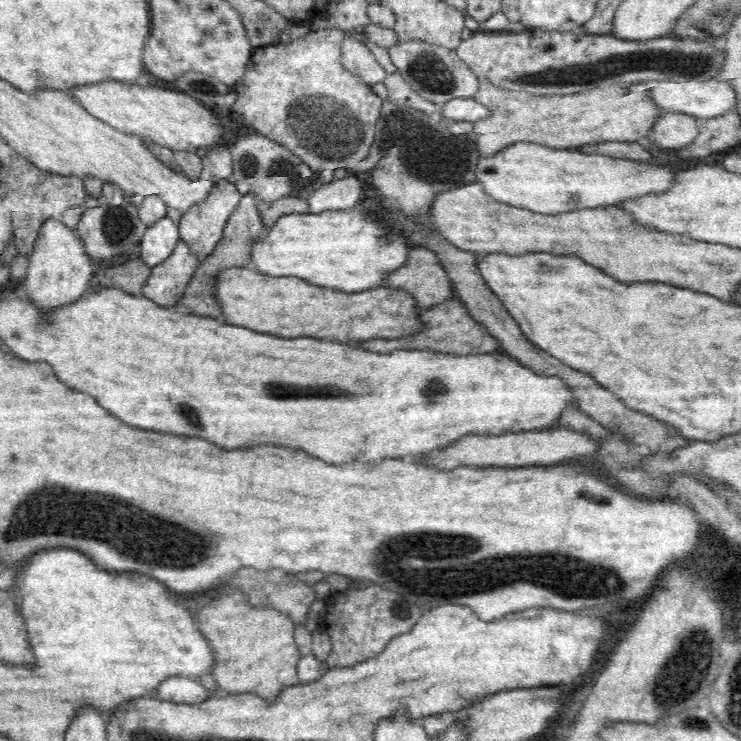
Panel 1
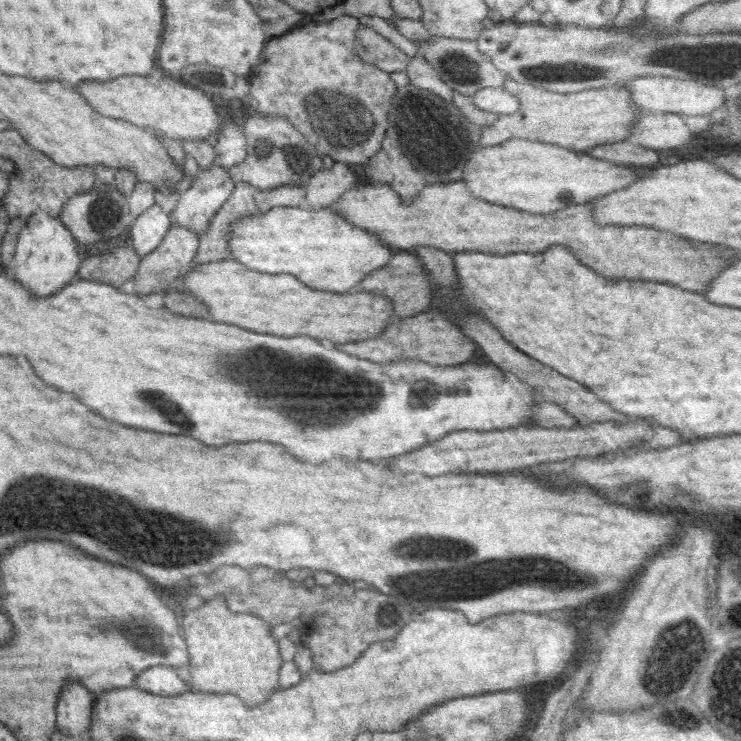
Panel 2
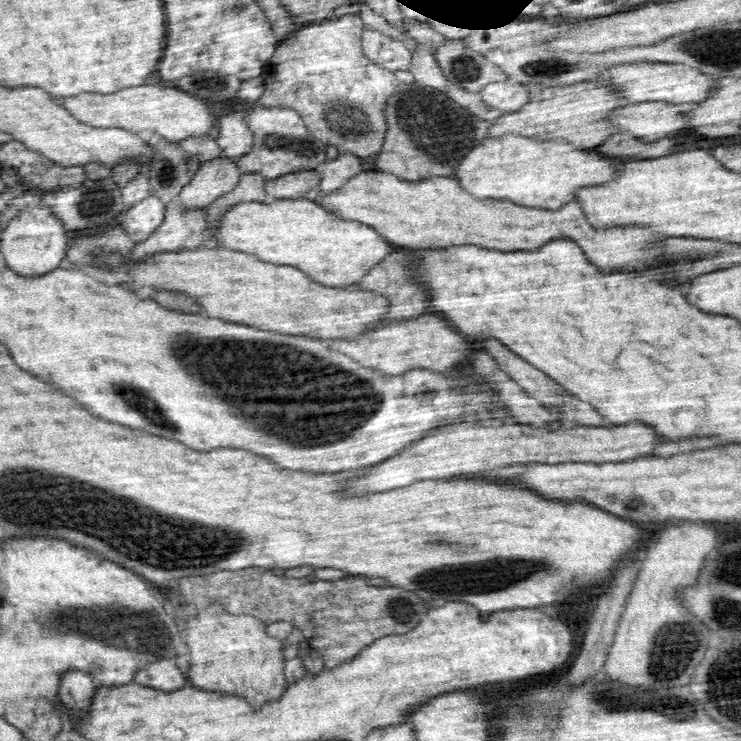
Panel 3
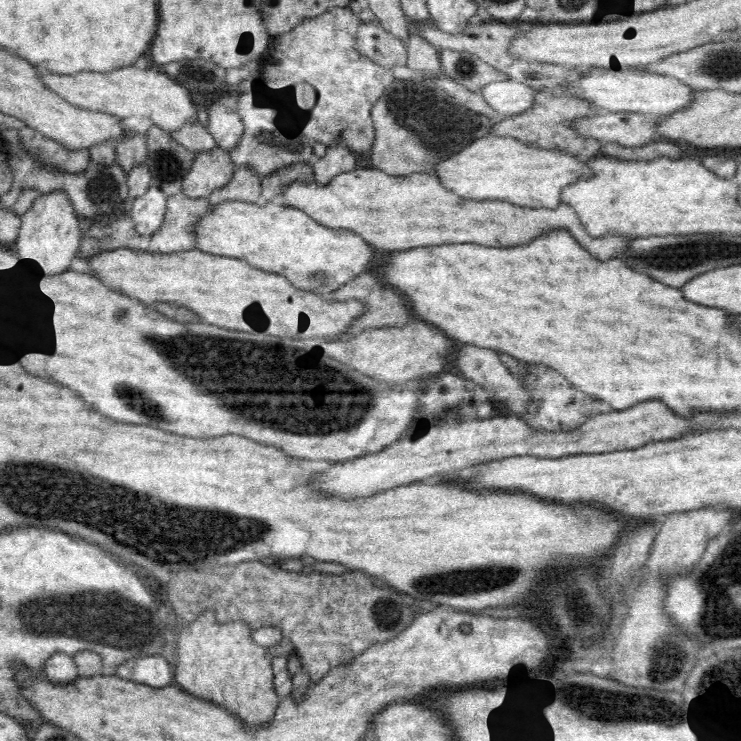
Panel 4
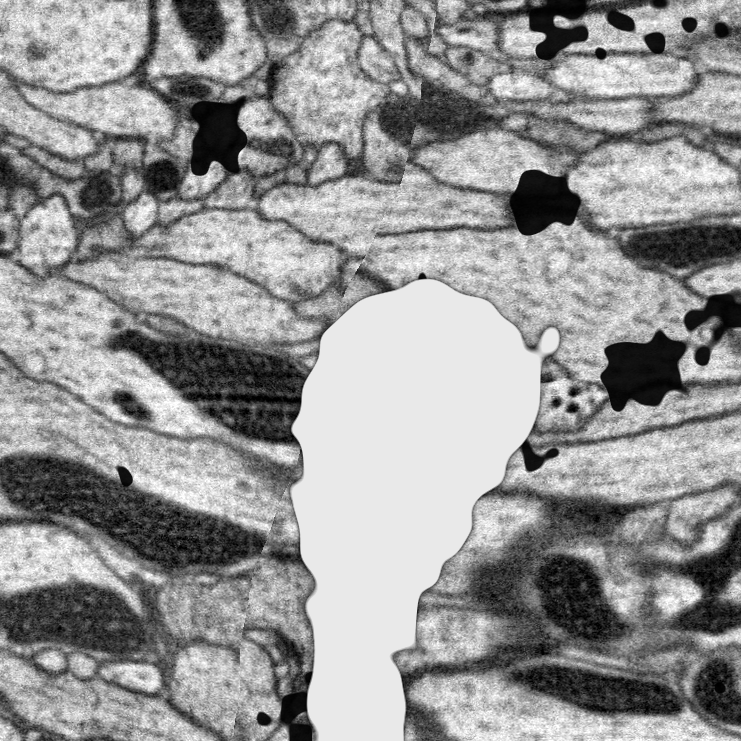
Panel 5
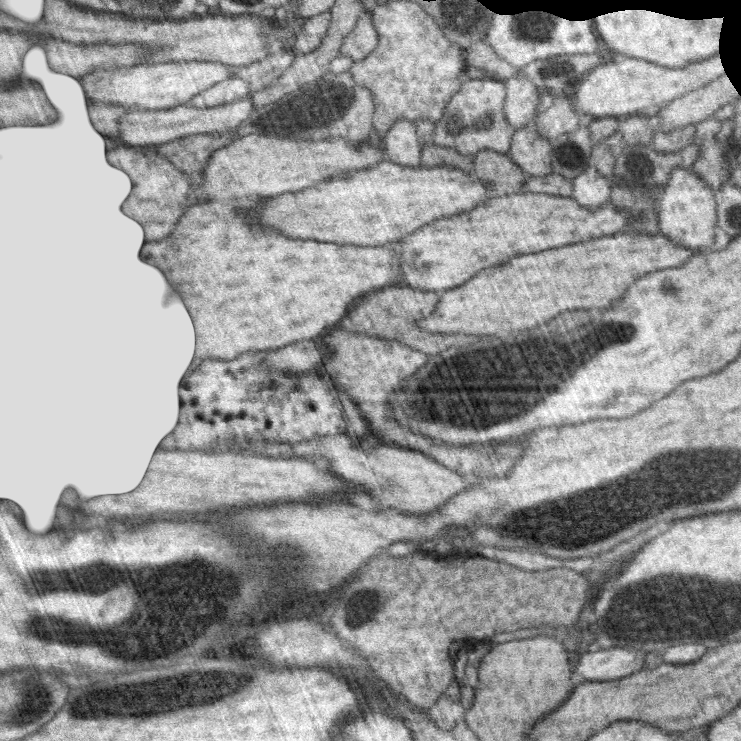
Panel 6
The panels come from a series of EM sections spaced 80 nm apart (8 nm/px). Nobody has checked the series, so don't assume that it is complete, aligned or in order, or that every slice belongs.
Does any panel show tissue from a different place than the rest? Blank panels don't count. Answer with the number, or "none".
none

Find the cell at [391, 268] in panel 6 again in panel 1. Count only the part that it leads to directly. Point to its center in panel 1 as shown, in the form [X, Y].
[711, 368]

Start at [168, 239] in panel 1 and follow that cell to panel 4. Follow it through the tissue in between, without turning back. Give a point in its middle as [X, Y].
[148, 211]

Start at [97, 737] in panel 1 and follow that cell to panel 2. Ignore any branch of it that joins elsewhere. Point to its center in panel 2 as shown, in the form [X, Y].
[74, 711]

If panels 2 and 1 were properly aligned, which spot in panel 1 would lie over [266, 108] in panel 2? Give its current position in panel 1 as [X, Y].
[254, 117]

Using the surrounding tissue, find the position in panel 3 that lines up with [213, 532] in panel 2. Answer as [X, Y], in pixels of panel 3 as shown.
[210, 539]

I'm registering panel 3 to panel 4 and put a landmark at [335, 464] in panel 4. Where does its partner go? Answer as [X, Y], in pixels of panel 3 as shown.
[331, 474]

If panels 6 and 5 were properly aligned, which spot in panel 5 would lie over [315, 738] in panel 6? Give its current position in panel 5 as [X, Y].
[423, 731]

